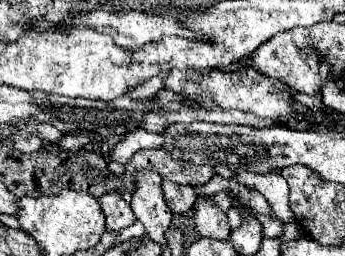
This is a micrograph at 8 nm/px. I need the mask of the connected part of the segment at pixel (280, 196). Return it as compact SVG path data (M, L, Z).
M241 169L237 171L238 182L249 188L259 191L269 207L273 209L273 213L283 221L295 221L293 219L293 211L289 209L289 189L287 189L287 181L279 175L279 173L267 173L267 175L255 175L251 171Z

